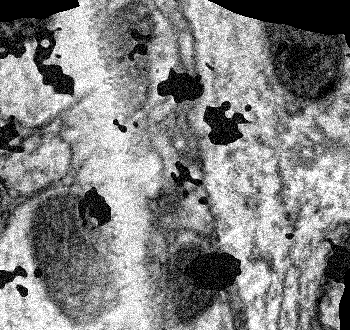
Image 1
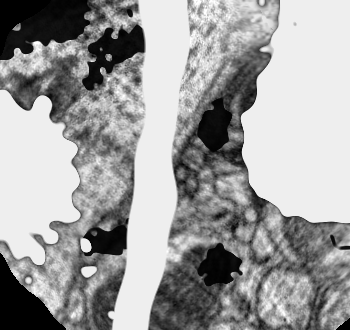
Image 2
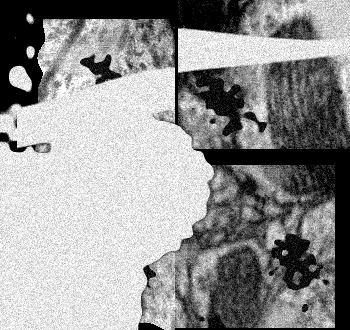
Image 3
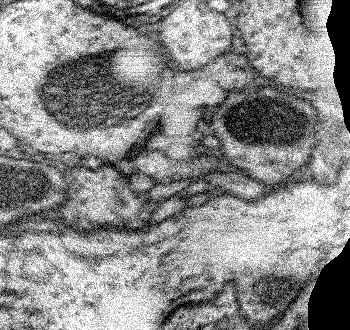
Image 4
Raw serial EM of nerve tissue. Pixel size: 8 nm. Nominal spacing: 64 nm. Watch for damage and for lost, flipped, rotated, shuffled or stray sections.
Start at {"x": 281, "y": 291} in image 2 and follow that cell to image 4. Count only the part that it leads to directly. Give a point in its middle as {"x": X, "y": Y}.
{"x": 197, "y": 37}

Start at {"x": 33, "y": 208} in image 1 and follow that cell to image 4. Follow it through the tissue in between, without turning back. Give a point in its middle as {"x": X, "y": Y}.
{"x": 60, "y": 79}

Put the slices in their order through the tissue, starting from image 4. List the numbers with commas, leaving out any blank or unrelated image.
4, 3, 2, 1

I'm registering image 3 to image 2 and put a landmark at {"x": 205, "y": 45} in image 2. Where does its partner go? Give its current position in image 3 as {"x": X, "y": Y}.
{"x": 140, "y": 59}

